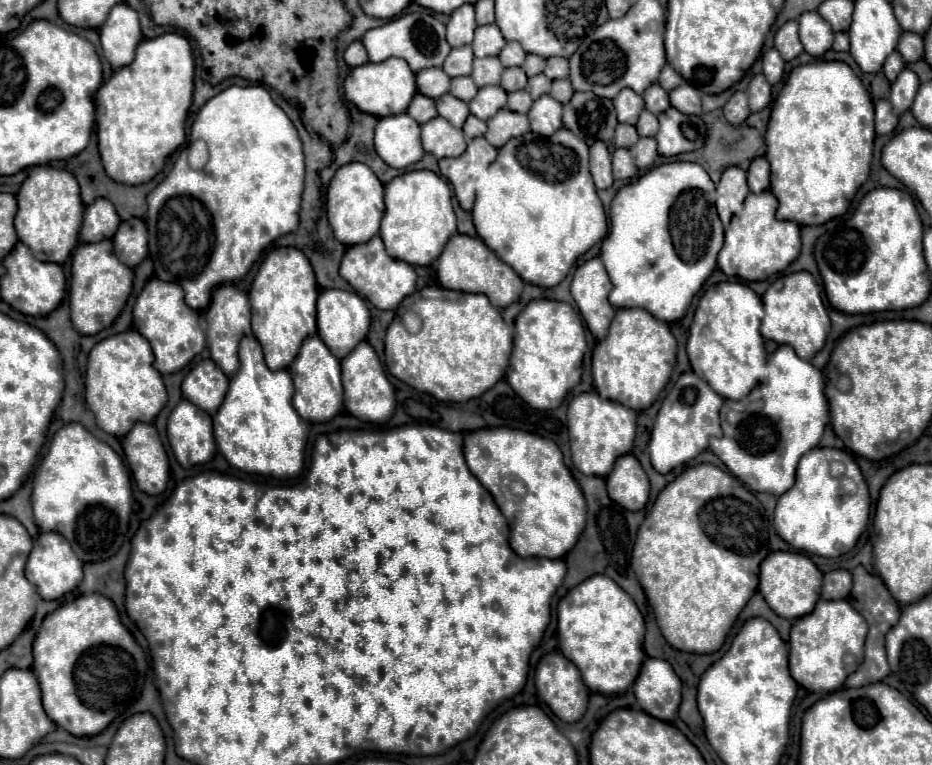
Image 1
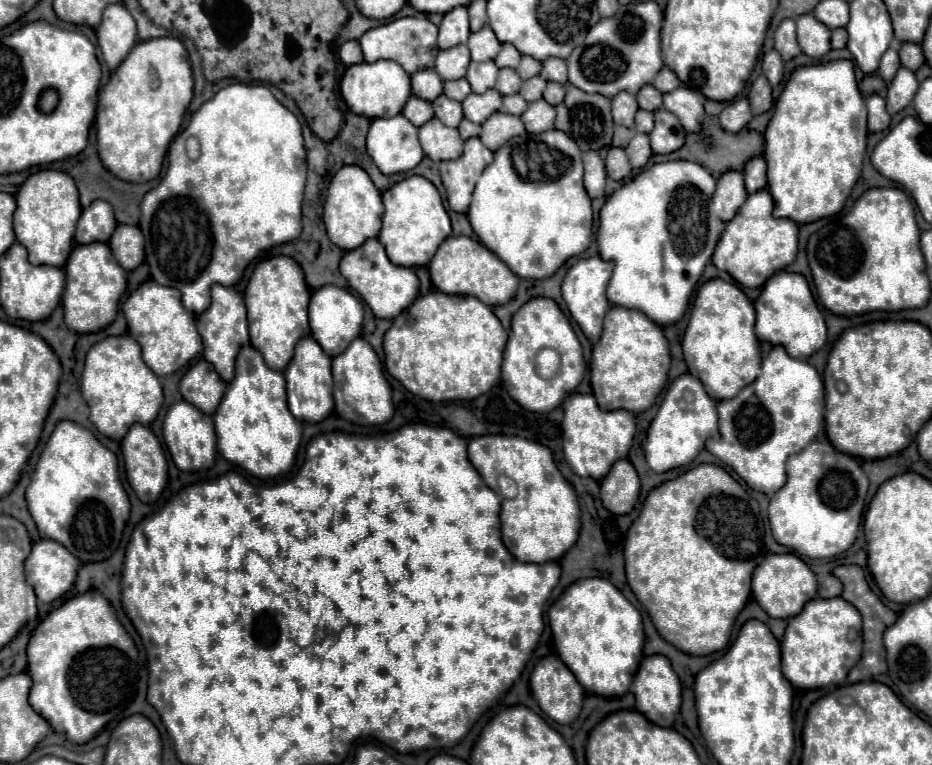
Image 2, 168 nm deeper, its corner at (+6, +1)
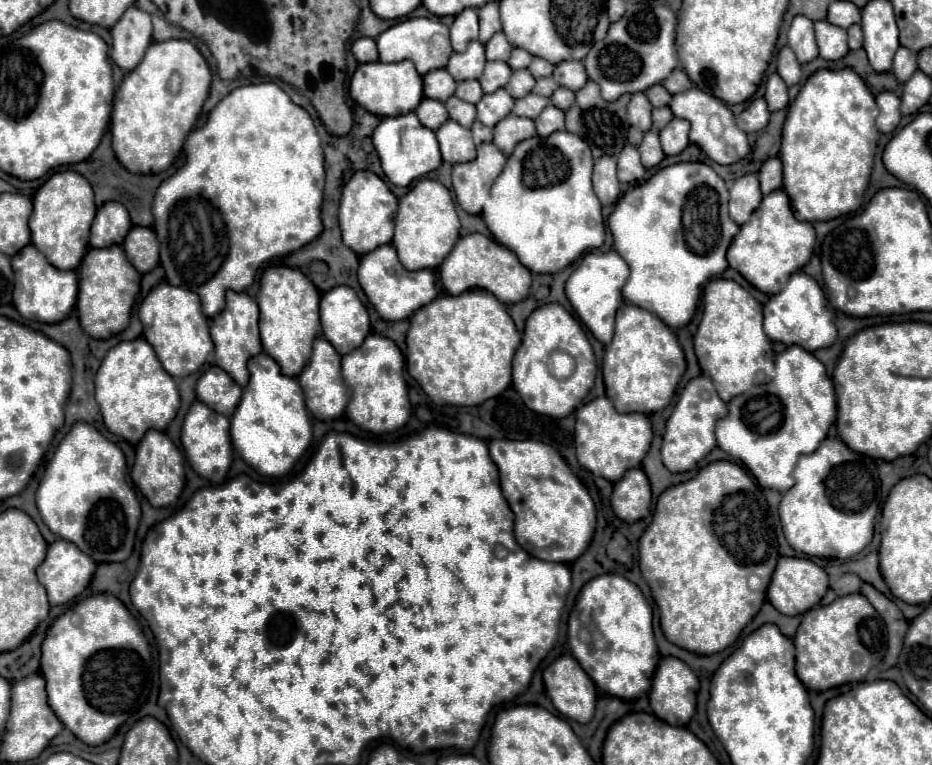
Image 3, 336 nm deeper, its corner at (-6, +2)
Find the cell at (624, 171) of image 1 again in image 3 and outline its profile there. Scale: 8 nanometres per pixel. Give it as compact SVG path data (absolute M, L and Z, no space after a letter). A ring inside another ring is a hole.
M624 146L624 150L618 156L618 178L620 182L636 182L644 178L644 166L640 162L640 152L636 146Z

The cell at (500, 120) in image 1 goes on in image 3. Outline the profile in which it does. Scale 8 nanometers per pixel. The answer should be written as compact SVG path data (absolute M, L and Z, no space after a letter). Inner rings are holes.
M508 114L494 126L494 144L506 156L512 154L518 142L522 142L524 138L532 138L532 136L536 136L536 126L532 118L520 118L520 116Z

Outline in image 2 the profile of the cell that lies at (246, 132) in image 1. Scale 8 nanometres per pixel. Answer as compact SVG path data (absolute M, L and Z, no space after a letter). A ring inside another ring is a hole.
M232 83L224 89L220 89L210 101L206 101L190 119L188 127L176 135L168 149L168 169L166 175L162 177L160 185L154 187L152 191L148 191L140 203L140 229L146 237L146 263L150 265L150 273L152 279L160 285L166 287L176 287L182 293L182 303L184 307L194 313L200 315L208 309L210 303L210 287L214 283L220 285L234 285L244 269L248 267L248 263L252 259L256 259L260 253L268 251L274 245L282 245L282 243L290 243L294 241L300 231L302 231L302 199L304 199L304 185L306 185L306 149L304 149L304 139L302 139L302 129L300 129L300 121L296 119L294 113L290 113L282 103L276 101L276 97L270 93L270 89L266 85L246 85L246 83ZM188 137L196 137L200 141L200 157L198 159L190 159L186 155L186 139Z

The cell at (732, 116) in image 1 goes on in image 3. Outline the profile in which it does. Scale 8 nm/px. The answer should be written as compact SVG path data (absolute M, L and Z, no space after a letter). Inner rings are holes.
M756 98L750 102L750 106L736 118L736 124L744 132L758 132L768 124L770 110L764 102L764 98Z

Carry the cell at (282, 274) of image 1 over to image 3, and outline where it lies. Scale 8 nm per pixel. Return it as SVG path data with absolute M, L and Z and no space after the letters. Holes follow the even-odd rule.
M270 266L262 272L258 306L260 306L260 338L264 352L270 354L286 376L298 376L312 354L312 342L320 334L318 314L320 292L298 268Z

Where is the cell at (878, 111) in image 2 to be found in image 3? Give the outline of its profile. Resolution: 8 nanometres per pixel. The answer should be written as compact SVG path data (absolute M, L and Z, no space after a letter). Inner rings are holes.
M882 92L876 96L876 104L880 108L880 116L876 126L880 132L892 132L900 124L900 100L892 92Z

